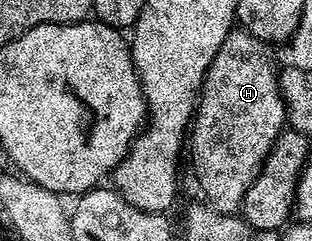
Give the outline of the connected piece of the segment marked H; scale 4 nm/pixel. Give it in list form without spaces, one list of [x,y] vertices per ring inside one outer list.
[[[231,31],[225,42],[221,42],[221,50],[217,50],[207,77],[203,79],[193,123],[189,129],[189,156],[191,152],[191,164],[195,167],[195,176],[203,191],[202,199],[226,216],[242,209],[245,194],[249,186],[253,186],[263,159],[275,145],[275,139],[285,131],[287,124],[287,107],[279,92],[279,72],[271,61],[270,50],[272,49],[266,43],[247,31]]]

